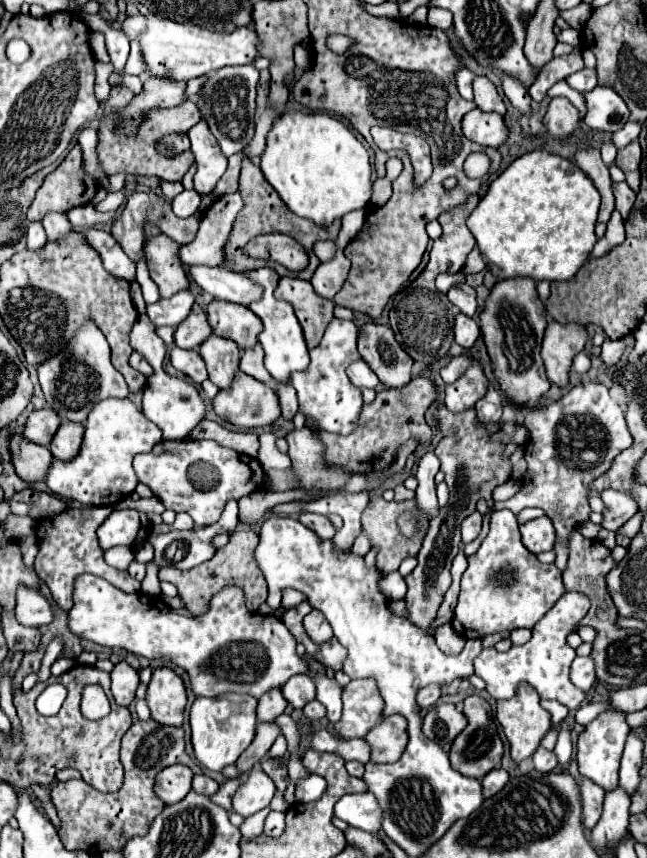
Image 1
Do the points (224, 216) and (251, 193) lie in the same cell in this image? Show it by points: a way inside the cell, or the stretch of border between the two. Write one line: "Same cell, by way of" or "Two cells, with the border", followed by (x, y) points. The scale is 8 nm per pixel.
Two cells, with the border (225, 267), (225, 246), (228, 237), (232, 232), (234, 221), (236, 220), (238, 213), (242, 210), (243, 207), (243, 199), (238, 192)

